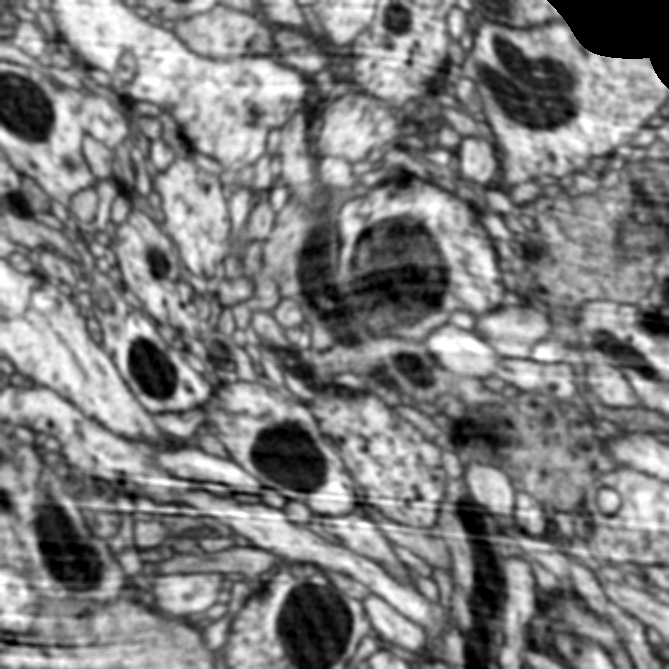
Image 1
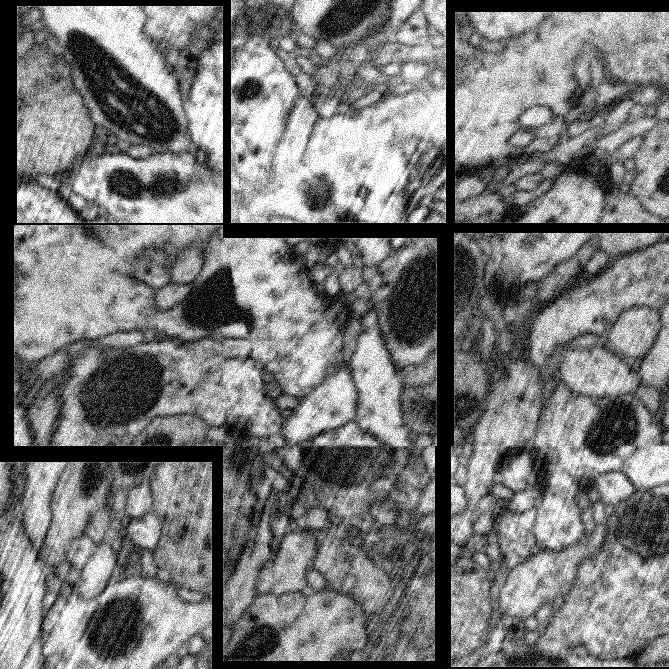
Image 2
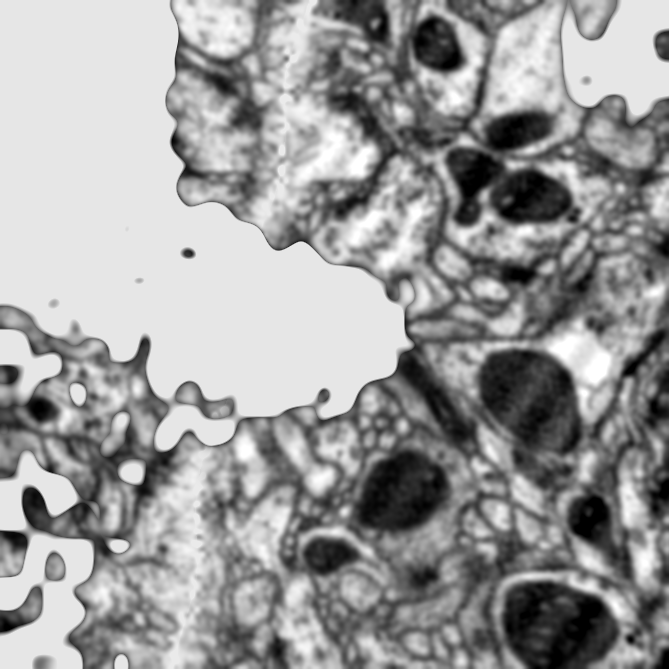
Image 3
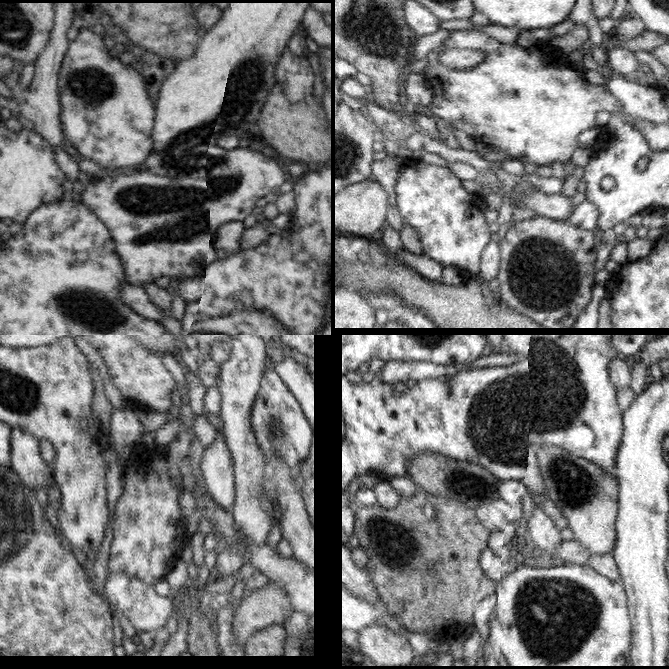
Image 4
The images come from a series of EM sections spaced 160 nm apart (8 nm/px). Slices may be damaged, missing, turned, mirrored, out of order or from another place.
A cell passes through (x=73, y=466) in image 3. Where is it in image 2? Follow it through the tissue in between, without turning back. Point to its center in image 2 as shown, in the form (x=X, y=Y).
(x=612, y=488)

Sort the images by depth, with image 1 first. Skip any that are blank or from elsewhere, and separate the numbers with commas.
1, 2, 4, 3

